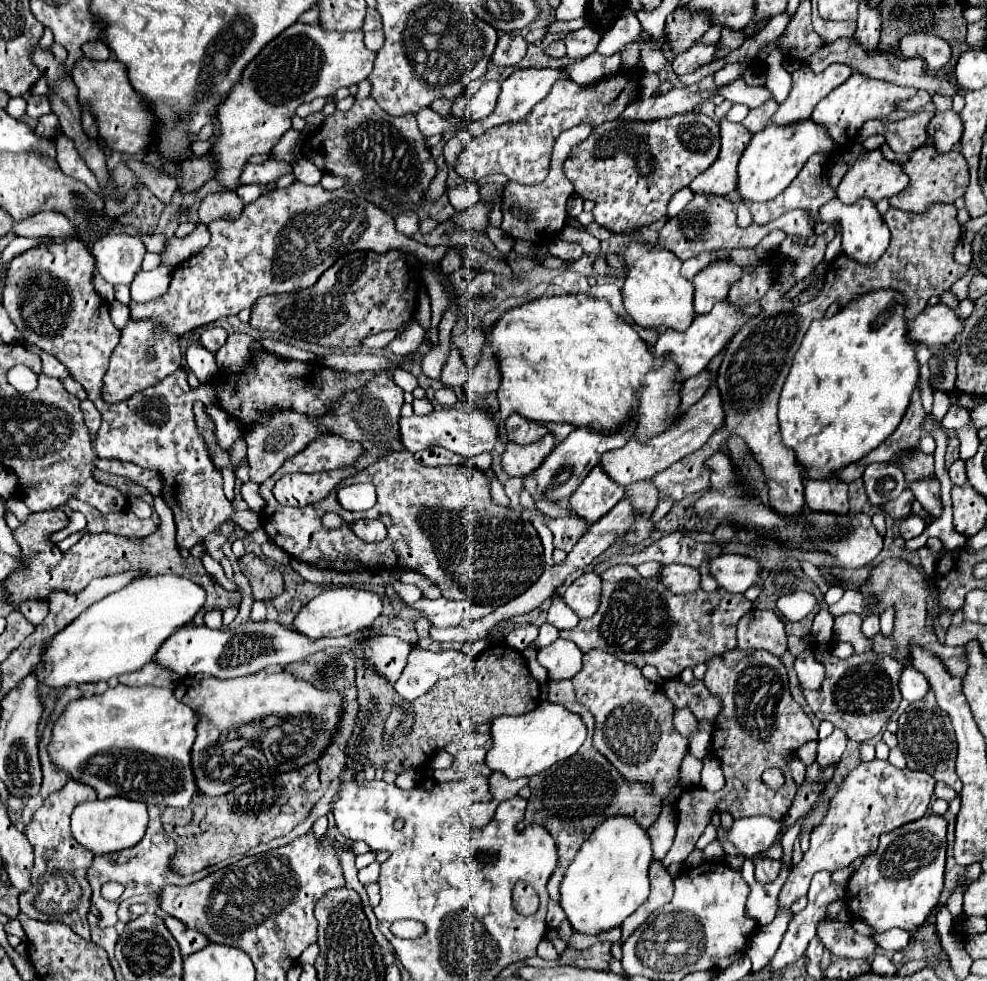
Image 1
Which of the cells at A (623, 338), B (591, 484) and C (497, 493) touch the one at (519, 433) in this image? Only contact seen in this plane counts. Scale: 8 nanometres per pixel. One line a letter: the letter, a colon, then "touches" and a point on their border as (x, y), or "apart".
A: touches (525, 418)
B: apart
C: apart

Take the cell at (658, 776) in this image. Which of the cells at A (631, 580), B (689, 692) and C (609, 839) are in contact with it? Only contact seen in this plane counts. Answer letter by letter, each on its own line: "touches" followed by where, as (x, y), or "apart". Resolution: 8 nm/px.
A: touches (614, 656)
B: touches (668, 696)
C: apart

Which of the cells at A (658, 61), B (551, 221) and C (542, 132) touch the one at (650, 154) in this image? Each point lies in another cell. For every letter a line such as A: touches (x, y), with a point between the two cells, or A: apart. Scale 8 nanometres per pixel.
A: apart
B: touches (567, 158)
C: touches (606, 121)

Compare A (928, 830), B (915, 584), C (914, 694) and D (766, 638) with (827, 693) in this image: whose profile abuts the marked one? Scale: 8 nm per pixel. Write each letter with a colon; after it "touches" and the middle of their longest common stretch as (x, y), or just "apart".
A: apart
B: touches (891, 655)
C: touches (898, 683)
D: apart

